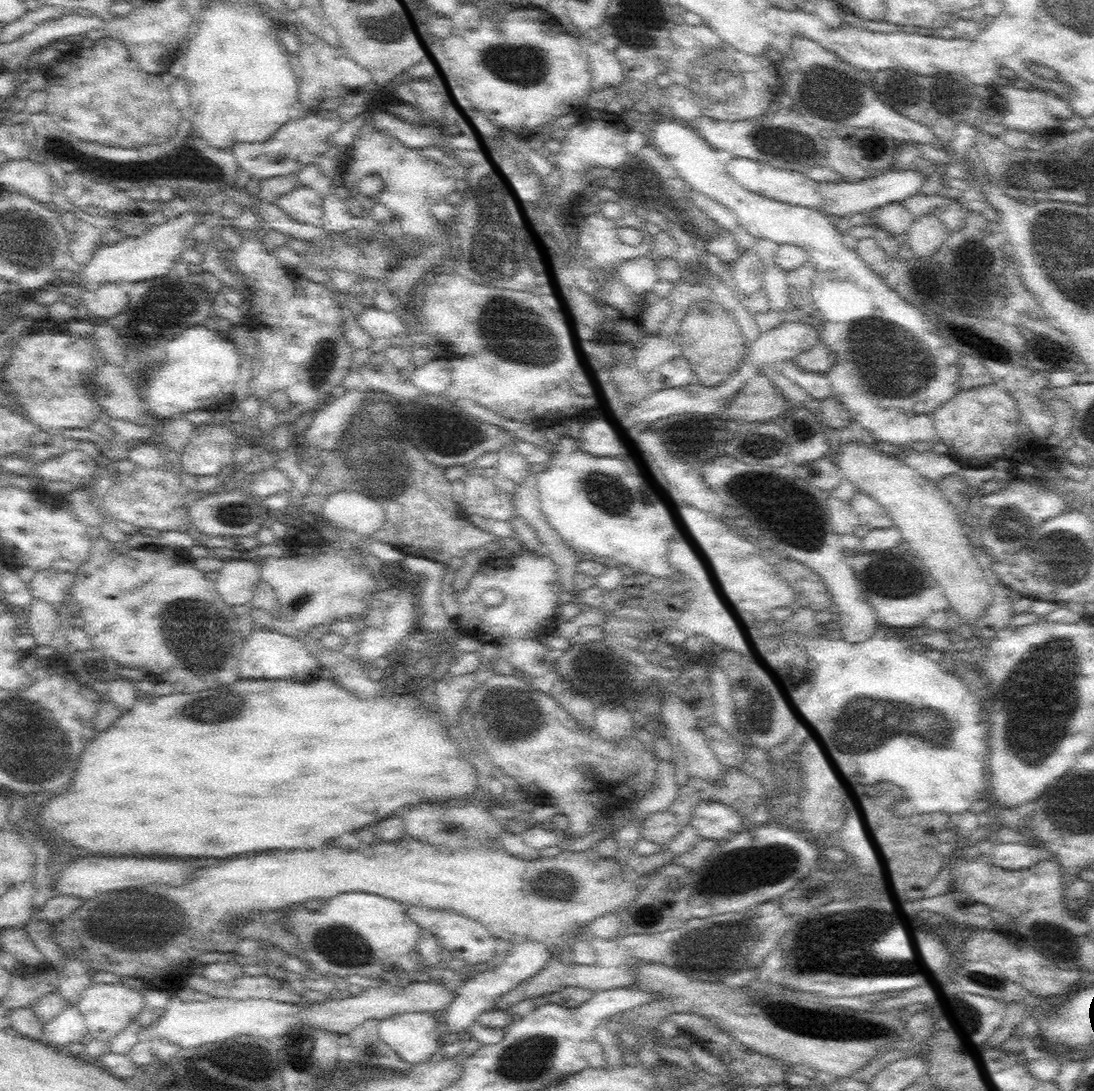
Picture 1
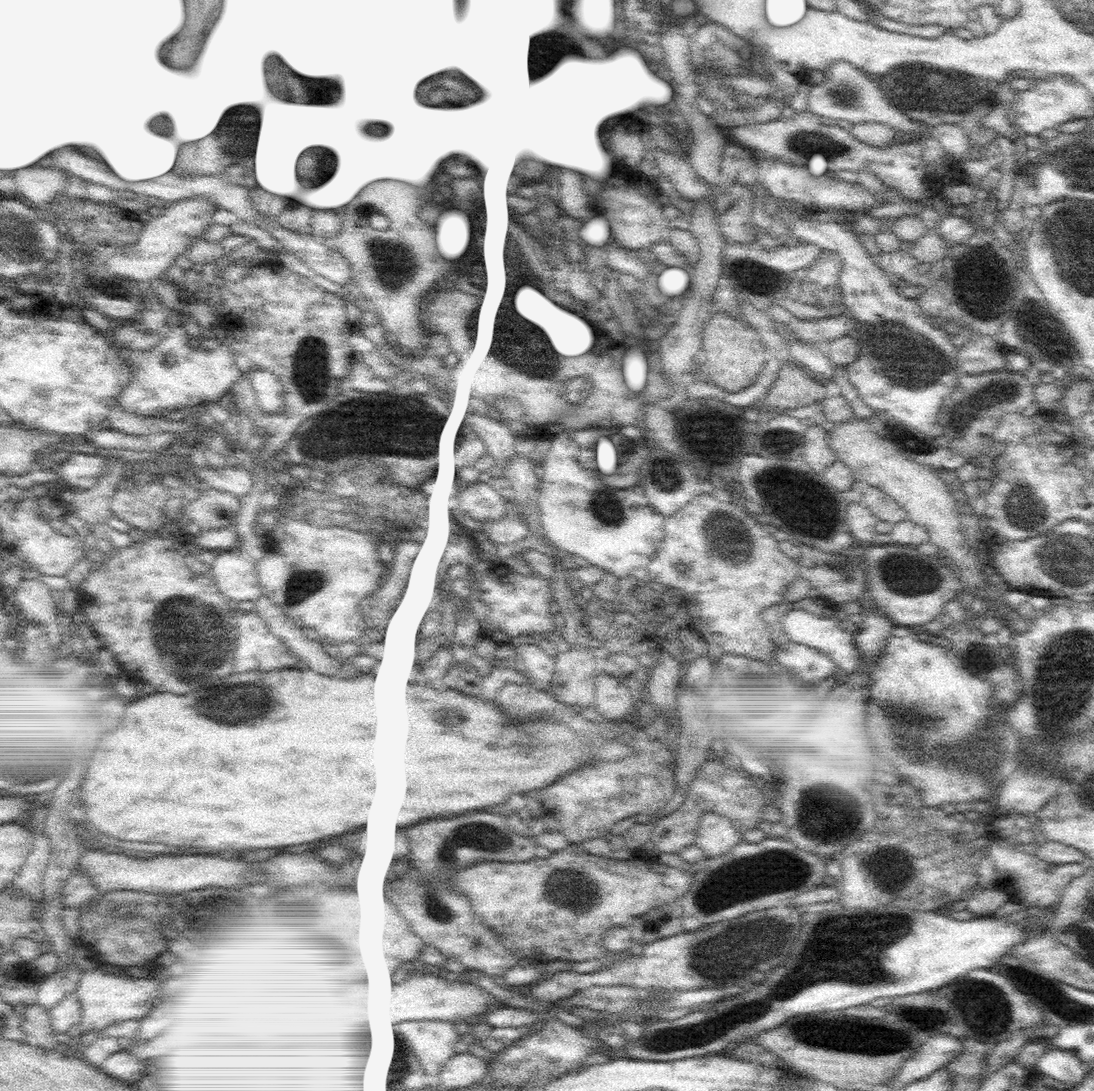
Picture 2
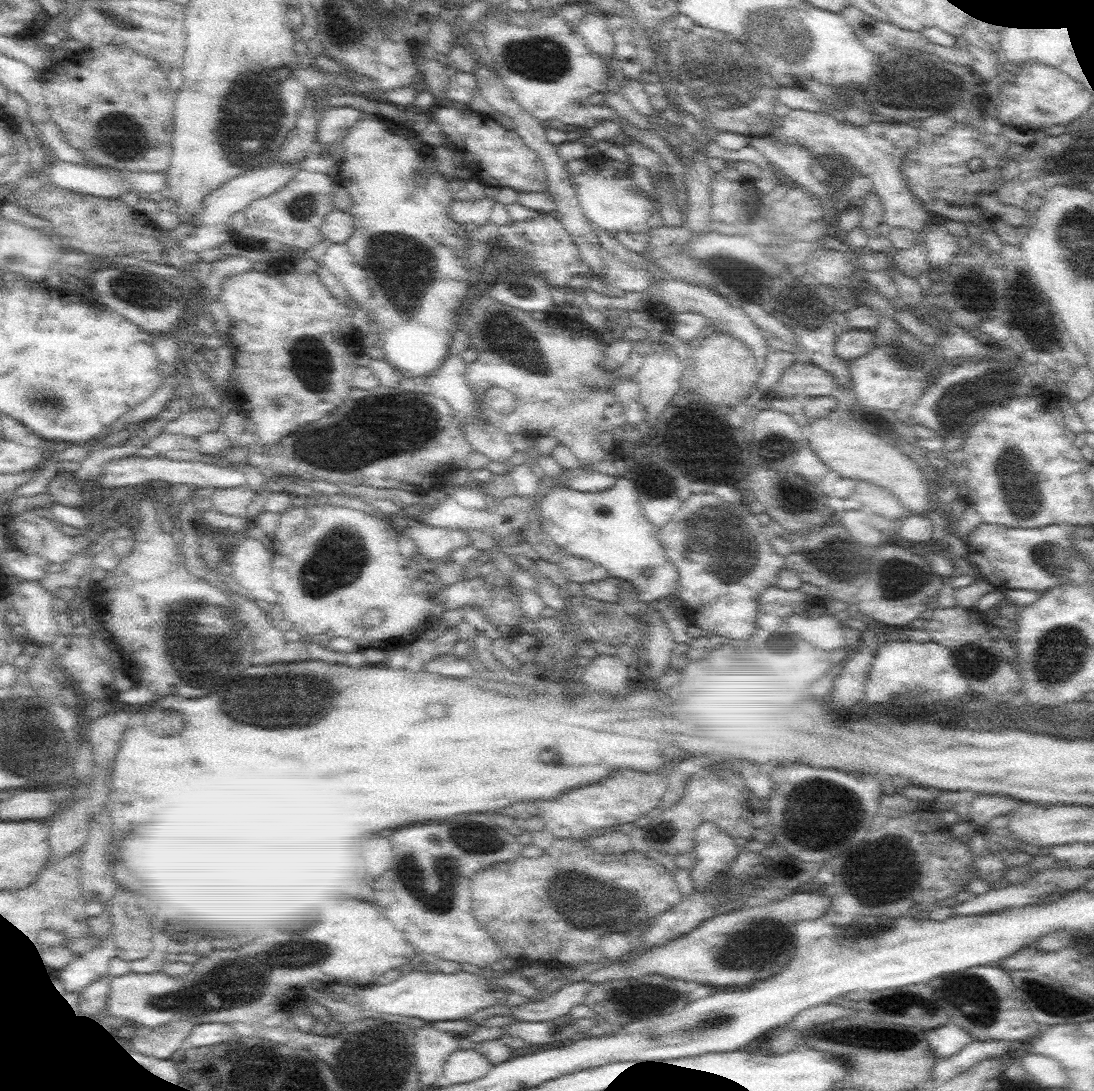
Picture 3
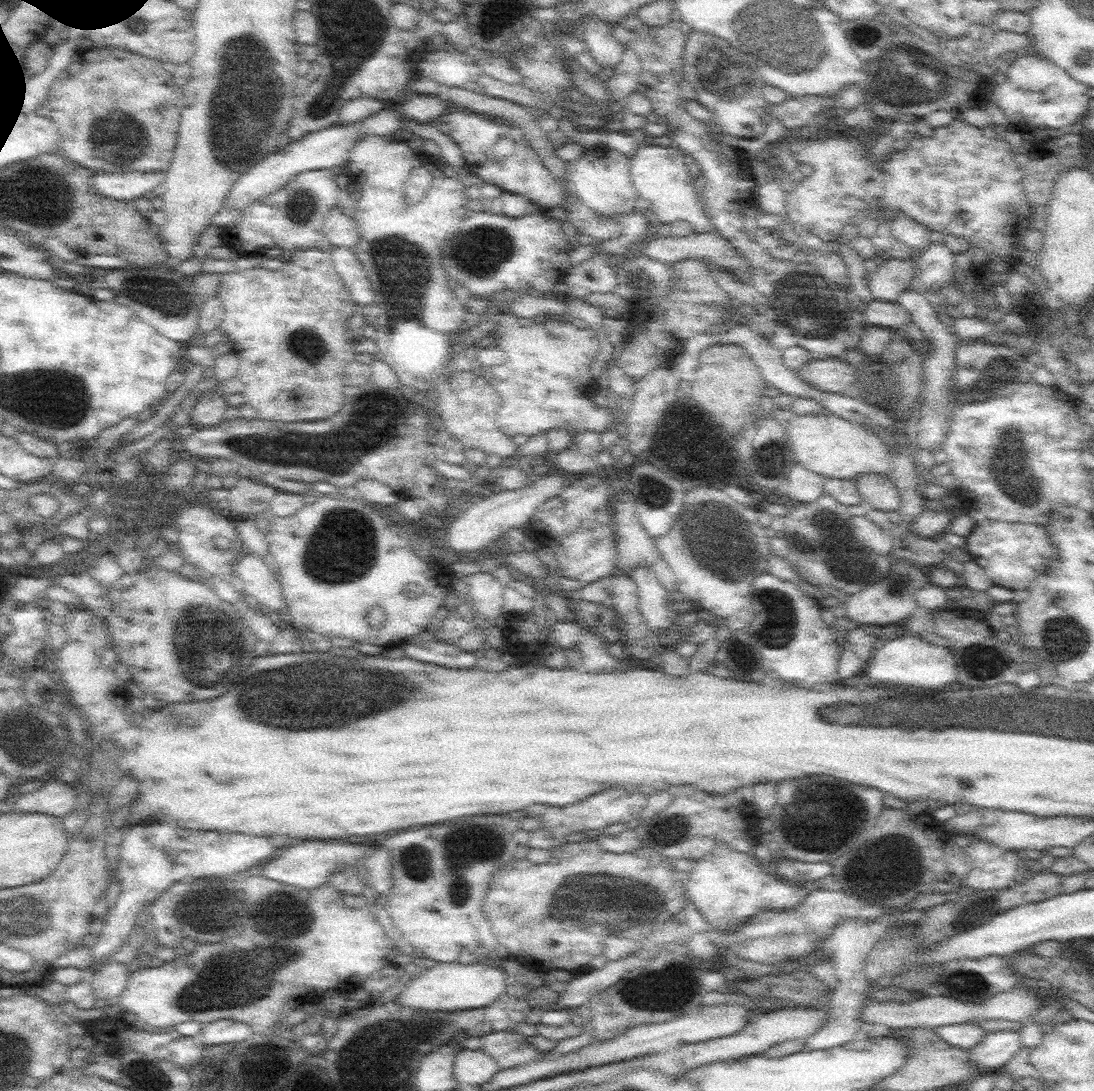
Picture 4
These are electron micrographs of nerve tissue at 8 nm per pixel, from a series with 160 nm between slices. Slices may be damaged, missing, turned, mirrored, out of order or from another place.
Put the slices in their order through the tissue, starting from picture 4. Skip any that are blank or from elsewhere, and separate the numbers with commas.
4, 3, 2, 1

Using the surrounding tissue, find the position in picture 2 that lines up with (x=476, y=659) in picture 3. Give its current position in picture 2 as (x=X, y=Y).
(x=489, y=661)

